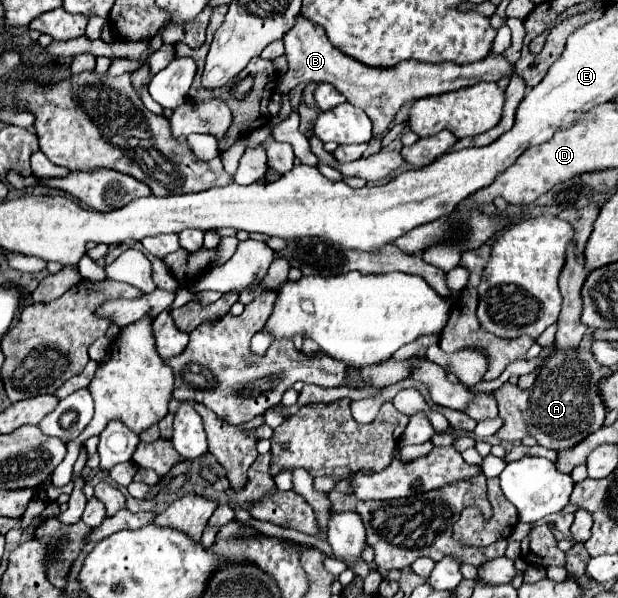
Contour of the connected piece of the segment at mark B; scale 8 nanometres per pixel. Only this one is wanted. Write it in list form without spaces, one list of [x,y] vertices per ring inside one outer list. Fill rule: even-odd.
[[[298,16],[294,28],[284,36],[284,44],[288,72],[278,80],[278,92],[290,94],[290,90],[294,90],[302,82],[328,82],[336,86],[336,90],[342,92],[352,106],[358,106],[368,114],[368,118],[372,120],[374,136],[380,136],[390,126],[396,112],[406,102],[414,102],[420,96],[454,92],[460,88],[474,86],[478,82],[498,82],[504,76],[514,76],[512,64],[504,56],[496,54],[490,54],[484,60],[470,64],[422,64],[416,60],[404,60],[404,64],[398,64],[398,68],[392,70],[366,68],[364,64],[358,64],[356,60],[350,60],[348,56],[338,52],[338,48],[330,44],[322,28],[314,28],[314,24],[302,20],[302,16]]]

